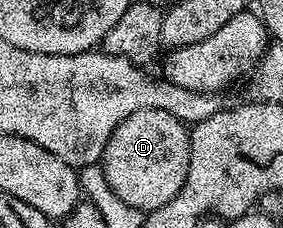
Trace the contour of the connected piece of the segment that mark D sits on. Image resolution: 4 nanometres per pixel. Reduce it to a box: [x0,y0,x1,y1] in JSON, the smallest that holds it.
[100,110,190,212]

